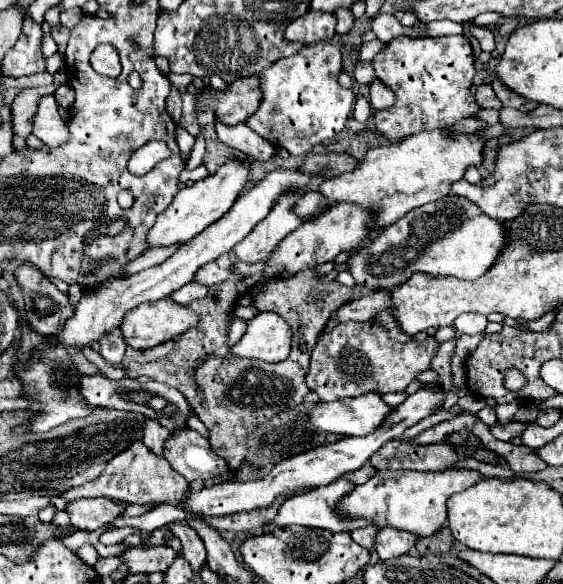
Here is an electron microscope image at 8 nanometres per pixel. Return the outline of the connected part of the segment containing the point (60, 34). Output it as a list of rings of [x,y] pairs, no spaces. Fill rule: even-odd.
[[[60,26],[60,28],[52,28],[52,38],[56,40],[56,44],[60,46],[60,54],[64,56],[64,48],[67,47],[68,43],[68,28],[64,28],[64,26]]]

